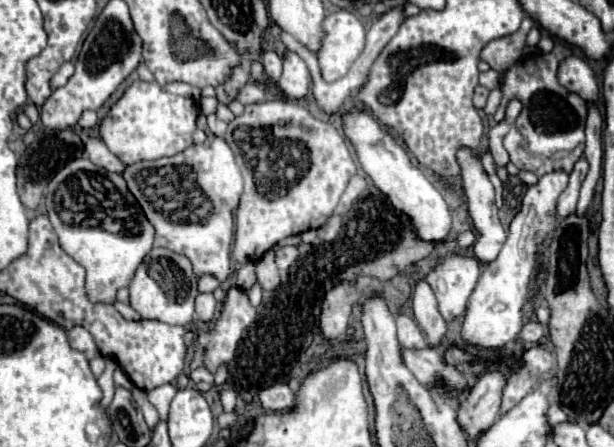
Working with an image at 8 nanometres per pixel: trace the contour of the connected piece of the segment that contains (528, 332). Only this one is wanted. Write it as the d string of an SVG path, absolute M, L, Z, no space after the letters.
M528 322L524 328L522 328L522 332L520 332L520 338L524 340L524 342L530 342L530 344L538 344L540 340L542 340L542 336L544 336L544 330L542 330L542 326L538 324L538 322Z

